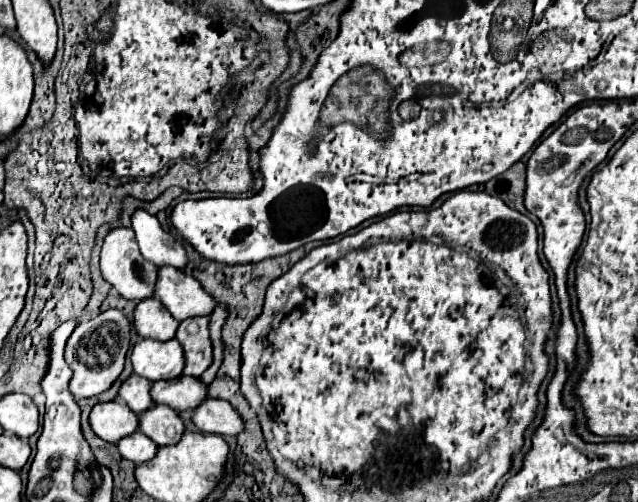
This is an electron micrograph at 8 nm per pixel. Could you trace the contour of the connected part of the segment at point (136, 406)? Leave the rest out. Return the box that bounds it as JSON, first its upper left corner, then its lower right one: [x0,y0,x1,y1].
[119,375,153,415]

